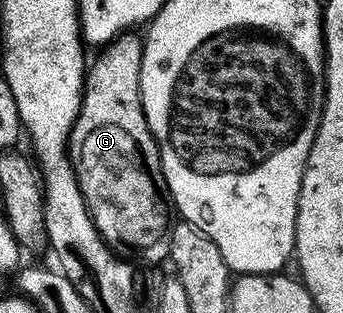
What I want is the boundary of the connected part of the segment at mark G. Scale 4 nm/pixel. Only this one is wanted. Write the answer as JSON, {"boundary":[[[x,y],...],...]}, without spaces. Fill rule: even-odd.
{"boundary":[[[120,35],[110,42],[102,50],[103,53],[95,62],[90,62],[89,68],[85,73],[85,84],[83,87],[83,102],[79,108],[77,119],[71,128],[71,139],[69,142],[69,156],[71,166],[75,172],[75,178],[79,180],[79,190],[87,204],[87,210],[90,211],[91,217],[95,220],[95,226],[99,228],[99,235],[104,241],[113,243],[116,240],[135,242],[136,245],[148,245],[159,237],[163,230],[164,222],[167,221],[167,202],[166,199],[171,196],[169,183],[163,174],[163,164],[159,154],[159,144],[155,142],[154,135],[151,134],[151,128],[147,122],[147,116],[143,110],[143,100],[141,99],[141,59],[143,58],[143,41],[140,38],[131,37],[135,35]]]}

